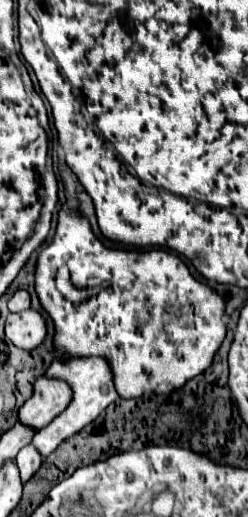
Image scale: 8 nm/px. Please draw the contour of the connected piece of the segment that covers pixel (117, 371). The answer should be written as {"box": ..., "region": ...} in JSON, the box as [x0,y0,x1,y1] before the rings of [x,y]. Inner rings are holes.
{"box":[35,213,225,397],"region":[[[59,213],[59,223],[53,241],[39,253],[35,287],[41,305],[51,315],[55,323],[55,347],[59,355],[71,357],[87,357],[101,355],[111,363],[115,375],[115,389],[121,397],[143,397],[143,395],[159,395],[171,393],[189,381],[191,377],[203,373],[211,361],[215,351],[219,349],[225,337],[223,323],[223,297],[219,297],[213,289],[199,283],[187,269],[187,265],[173,253],[163,249],[151,251],[125,251],[125,249],[109,249],[105,247],[91,231],[89,221],[79,217],[77,213]],[[67,265],[71,271],[71,281],[75,285],[101,287],[101,291],[81,303],[67,301],[55,287],[55,273],[59,267]]]}

